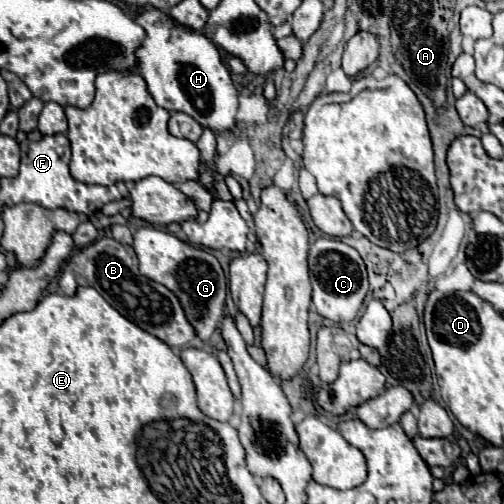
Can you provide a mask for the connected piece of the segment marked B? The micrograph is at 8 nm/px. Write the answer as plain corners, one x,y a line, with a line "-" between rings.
102,236
96,242
74,252
60,270
58,284
66,296
72,296
76,292
76,286
96,288
112,308
116,308
122,316
126,316
142,330
160,338
170,348
184,348
196,338
196,330
192,328
192,324
188,324
184,308
180,308
176,294
162,284
156,284
142,276
138,272
138,258
134,248
130,244
120,244
110,236

